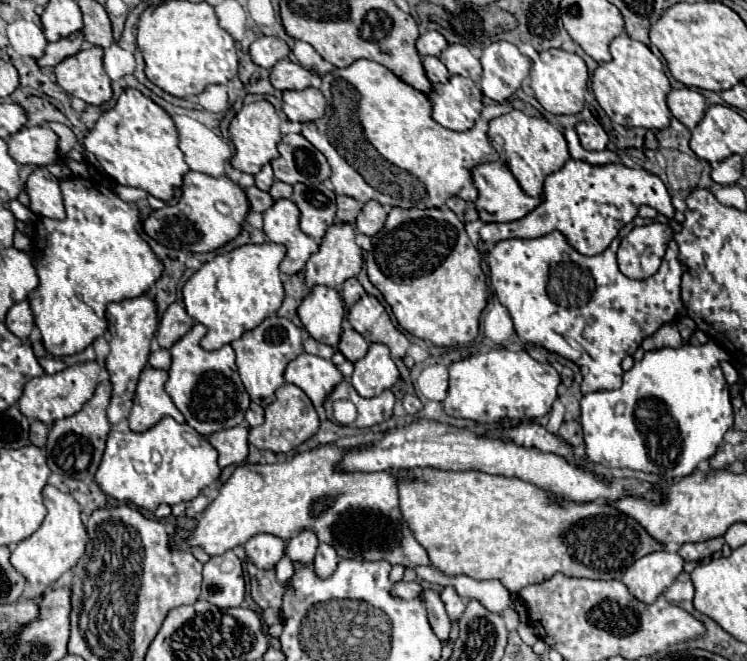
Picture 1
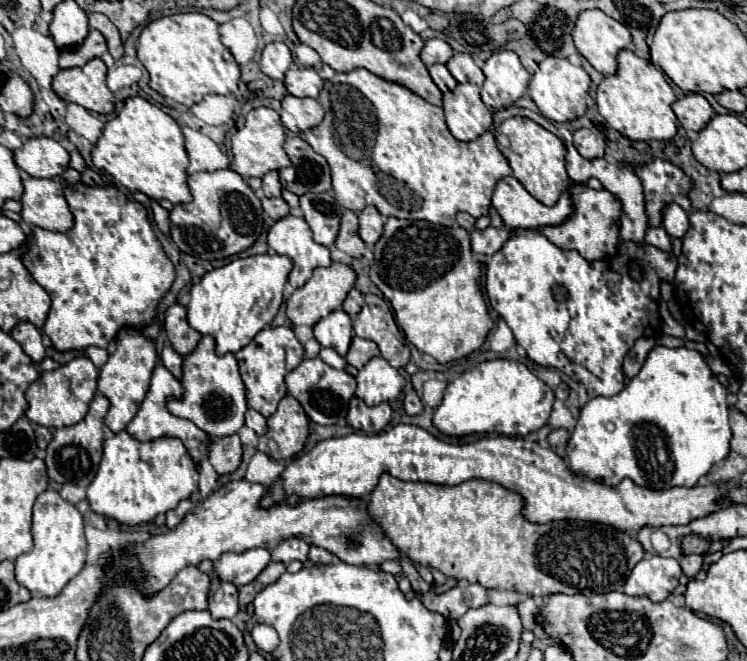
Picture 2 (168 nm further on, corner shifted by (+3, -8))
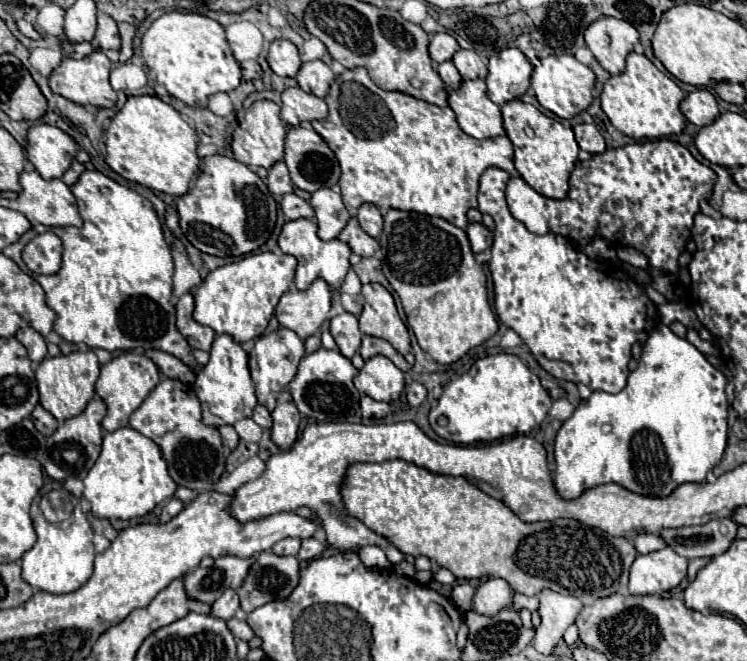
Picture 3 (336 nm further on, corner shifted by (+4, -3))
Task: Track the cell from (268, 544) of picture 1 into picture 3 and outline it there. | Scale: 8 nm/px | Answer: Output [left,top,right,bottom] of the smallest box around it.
[184,556,252,604]

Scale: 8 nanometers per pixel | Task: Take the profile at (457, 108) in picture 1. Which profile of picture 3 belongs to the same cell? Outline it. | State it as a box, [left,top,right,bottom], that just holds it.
[450,80,504,138]

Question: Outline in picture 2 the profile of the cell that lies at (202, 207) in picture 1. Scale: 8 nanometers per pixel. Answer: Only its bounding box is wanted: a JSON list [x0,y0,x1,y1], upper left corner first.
[169,169,263,259]

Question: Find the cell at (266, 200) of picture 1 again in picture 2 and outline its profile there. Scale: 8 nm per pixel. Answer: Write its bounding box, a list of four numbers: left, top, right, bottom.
[261,199,289,221]

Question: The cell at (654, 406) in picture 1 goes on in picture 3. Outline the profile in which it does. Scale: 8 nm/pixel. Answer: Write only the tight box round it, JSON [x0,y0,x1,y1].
[554,326,728,500]

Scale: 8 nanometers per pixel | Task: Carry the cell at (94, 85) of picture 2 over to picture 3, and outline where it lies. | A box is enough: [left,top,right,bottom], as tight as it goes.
[48,52,116,108]

